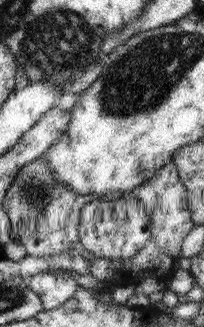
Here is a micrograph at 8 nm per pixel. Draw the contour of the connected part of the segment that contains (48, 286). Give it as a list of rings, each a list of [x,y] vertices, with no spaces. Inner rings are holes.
[[[43,272],[27,279],[28,288],[40,295],[43,310],[52,310],[73,297],[79,287],[69,272]]]

